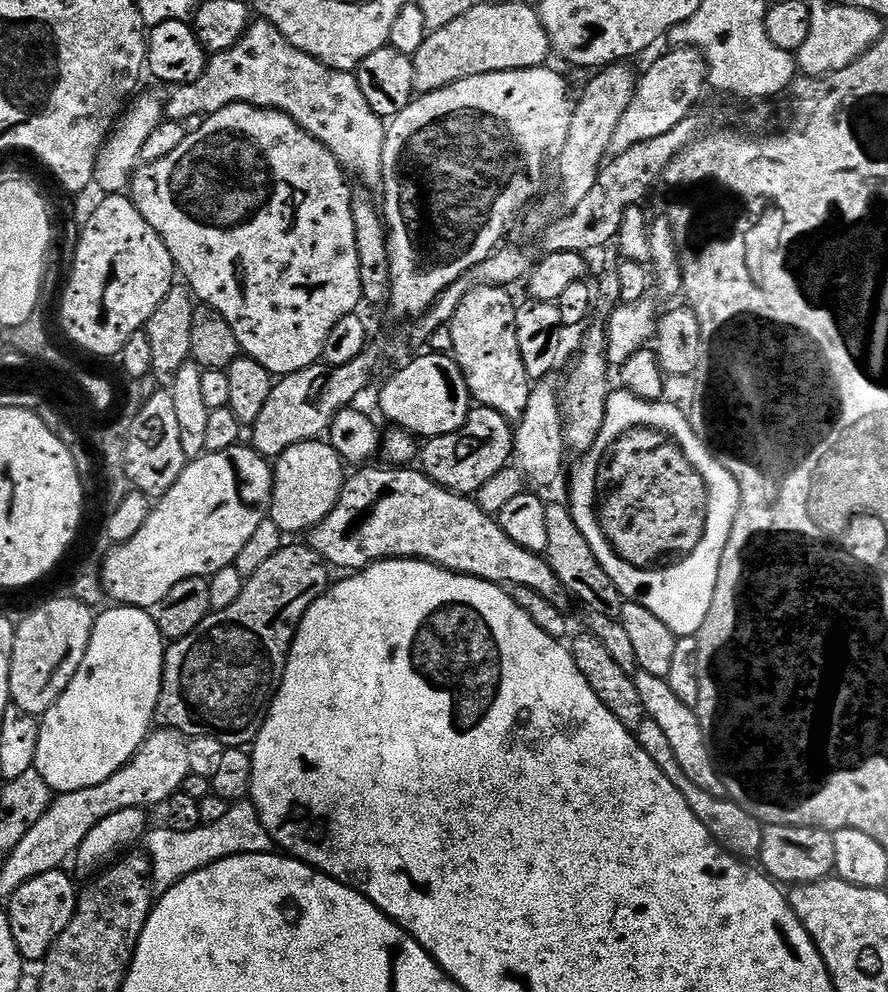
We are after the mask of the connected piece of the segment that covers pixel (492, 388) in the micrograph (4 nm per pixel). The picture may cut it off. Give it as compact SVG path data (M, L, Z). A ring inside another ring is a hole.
M478 286L469 288L462 306L454 310L452 323L447 325L454 338L451 355L464 371L471 399L477 405L498 410L507 420L516 422L523 416L534 384L529 379L516 333L517 301L507 287Z

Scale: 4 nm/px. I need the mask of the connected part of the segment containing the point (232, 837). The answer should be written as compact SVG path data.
M251 802L233 803L226 818L213 824L201 824L200 827L179 833L165 826L153 827L147 833L147 855L152 861L152 879L160 890L173 888L182 878L194 876L198 870L207 868L214 862L231 856L245 856L259 852L272 852L274 845L266 826L262 826L258 810Z

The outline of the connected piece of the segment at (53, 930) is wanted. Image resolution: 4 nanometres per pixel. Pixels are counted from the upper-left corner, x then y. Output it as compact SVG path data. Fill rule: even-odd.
M64 870L38 874L22 886L18 886L16 893L6 902L10 930L25 961L43 961L54 946L54 942L62 934L62 930L70 926L76 913L78 887L76 888L77 881L69 876Z

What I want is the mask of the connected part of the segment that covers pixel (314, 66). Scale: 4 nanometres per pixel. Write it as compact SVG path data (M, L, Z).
M253 19L239 42L230 46L230 50L222 50L209 59L198 82L181 84L169 92L172 93L166 96L167 119L181 122L191 115L212 116L231 104L253 104L256 108L274 108L277 112L285 112L299 128L322 142L334 154L341 168L347 170L353 177L356 175L361 185L376 190L384 183L382 150L388 133L386 120L371 109L357 77L350 72L334 70L310 54L298 50L269 20Z

